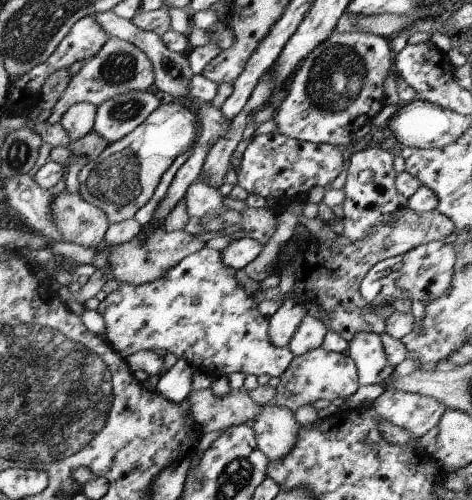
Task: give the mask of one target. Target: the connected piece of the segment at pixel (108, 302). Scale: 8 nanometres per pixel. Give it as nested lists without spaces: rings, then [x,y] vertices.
[[[202,247],[182,257],[156,280],[136,286],[130,283],[118,283],[116,290],[104,296],[95,309],[102,317],[105,326],[103,332],[105,341],[123,359],[142,349],[155,351],[162,348],[174,354],[176,358],[187,360],[192,366],[196,366],[196,370],[200,370],[210,379],[227,376],[230,372],[279,377],[288,368],[294,356],[287,346],[275,347],[269,341],[267,317],[258,314],[257,304],[252,302],[251,296],[246,295],[236,283],[234,273],[233,268],[228,268],[220,262],[218,251]]]

